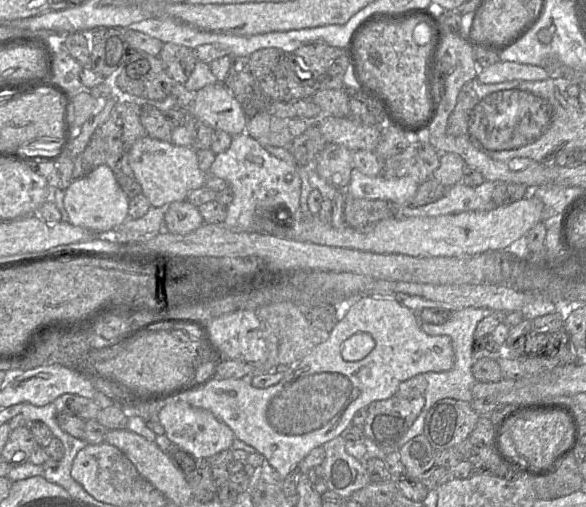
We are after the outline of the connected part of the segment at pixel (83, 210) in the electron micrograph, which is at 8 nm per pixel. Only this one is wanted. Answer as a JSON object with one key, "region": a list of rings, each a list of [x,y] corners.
{"region":[[[106,165],[97,167],[83,178],[73,180],[64,194],[68,222],[93,234],[107,234],[122,225],[128,219],[129,201],[114,173]]]}

